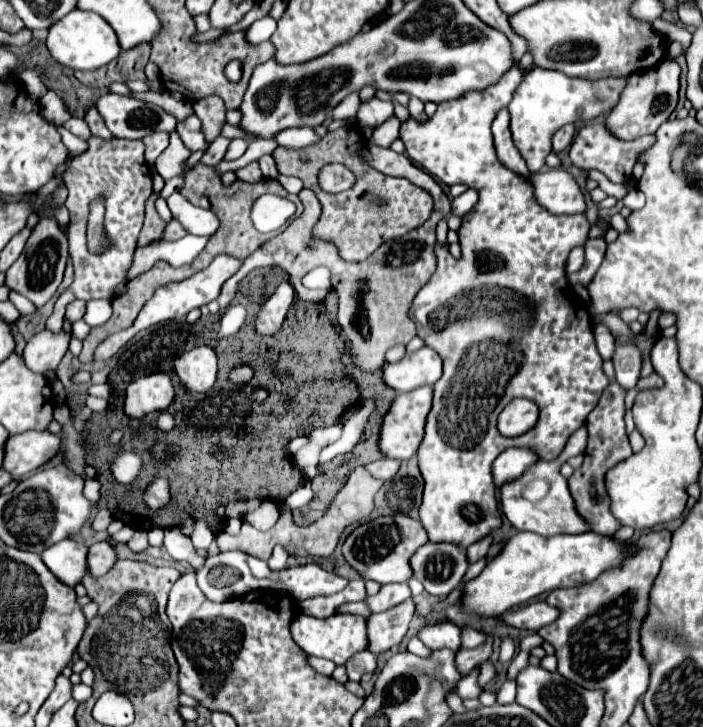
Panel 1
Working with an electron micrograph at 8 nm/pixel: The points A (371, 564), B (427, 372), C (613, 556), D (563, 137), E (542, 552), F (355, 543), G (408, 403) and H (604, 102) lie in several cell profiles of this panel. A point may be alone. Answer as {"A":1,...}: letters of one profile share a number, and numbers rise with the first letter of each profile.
{"A":1,"B":2,"C":3,"D":4,"E":3,"F":1,"G":5,"H":6}

